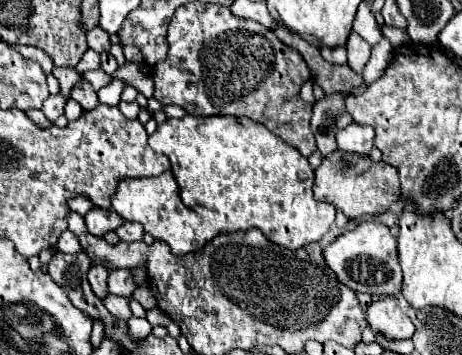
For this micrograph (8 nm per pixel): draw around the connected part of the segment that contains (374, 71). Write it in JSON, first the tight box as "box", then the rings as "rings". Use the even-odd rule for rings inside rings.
{"box":[363,37,393,85],"rings":[[[383,37],[381,43],[377,47],[373,47],[373,53],[371,53],[371,59],[369,59],[369,67],[363,71],[363,81],[365,85],[371,85],[375,83],[383,71],[387,69],[389,61],[391,61],[391,55],[393,55],[393,47],[391,43]]]}

